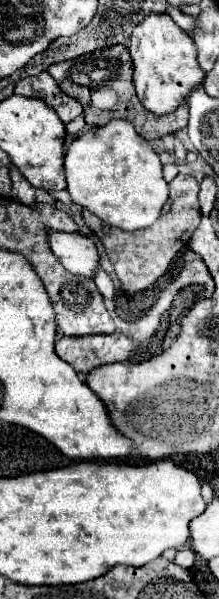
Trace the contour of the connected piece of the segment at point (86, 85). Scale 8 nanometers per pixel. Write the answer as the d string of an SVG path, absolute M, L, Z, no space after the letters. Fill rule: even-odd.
M122 44L104 48L104 50L96 50L92 54L84 54L74 60L52 64L48 68L48 72L52 74L52 78L58 82L58 86L68 96L72 96L74 100L78 100L84 106L88 126L104 126L106 122L120 118L120 120L132 122L136 132L140 136L144 136L146 140L158 140L158 138L164 138L168 134L174 134L174 132L186 128L188 104L182 104L176 112L166 114L162 118L154 116L150 110L142 108L142 104L136 96L136 90L132 86L132 58L128 54L128 48Z

